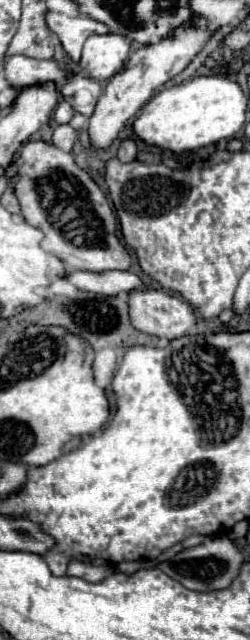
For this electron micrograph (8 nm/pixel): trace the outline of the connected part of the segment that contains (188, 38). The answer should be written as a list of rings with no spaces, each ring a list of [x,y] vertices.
[[[197,18],[197,26],[185,26],[185,30],[177,30],[173,38],[163,38],[159,44],[149,44],[149,46],[135,50],[129,62],[125,64],[125,68],[109,80],[105,92],[97,100],[95,112],[89,116],[89,126],[87,126],[89,146],[95,150],[109,148],[111,142],[125,128],[125,124],[151,98],[151,94],[159,90],[167,80],[177,76],[183,68],[187,68],[187,64],[195,58],[195,54],[203,48],[207,40],[209,40],[207,22],[203,18]]]

